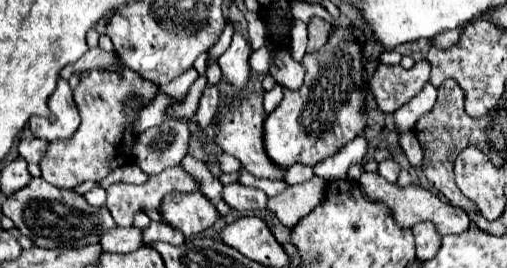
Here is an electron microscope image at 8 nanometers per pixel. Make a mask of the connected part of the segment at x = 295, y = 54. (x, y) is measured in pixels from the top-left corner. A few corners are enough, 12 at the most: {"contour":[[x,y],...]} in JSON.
{"contour":[[293,20],[291,56],[301,62],[308,43],[307,25]]}

